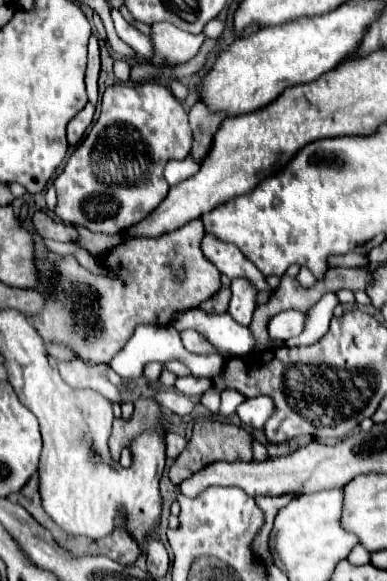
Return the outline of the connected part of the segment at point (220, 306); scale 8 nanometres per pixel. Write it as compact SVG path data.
M220 287L220 291L212 299L202 303L200 309L204 309L206 313L226 313L228 311L228 303L230 303L230 289L228 287Z

